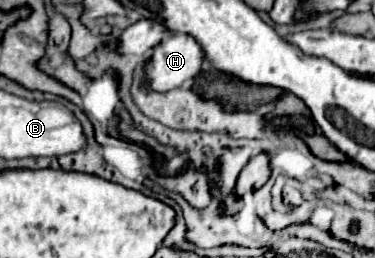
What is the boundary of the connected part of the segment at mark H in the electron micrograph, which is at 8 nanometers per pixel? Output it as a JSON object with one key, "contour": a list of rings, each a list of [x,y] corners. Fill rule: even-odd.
{"contour":[[[172,33],[164,37],[152,51],[148,65],[148,85],[154,91],[170,91],[196,79],[206,63],[204,49],[188,33]]]}

